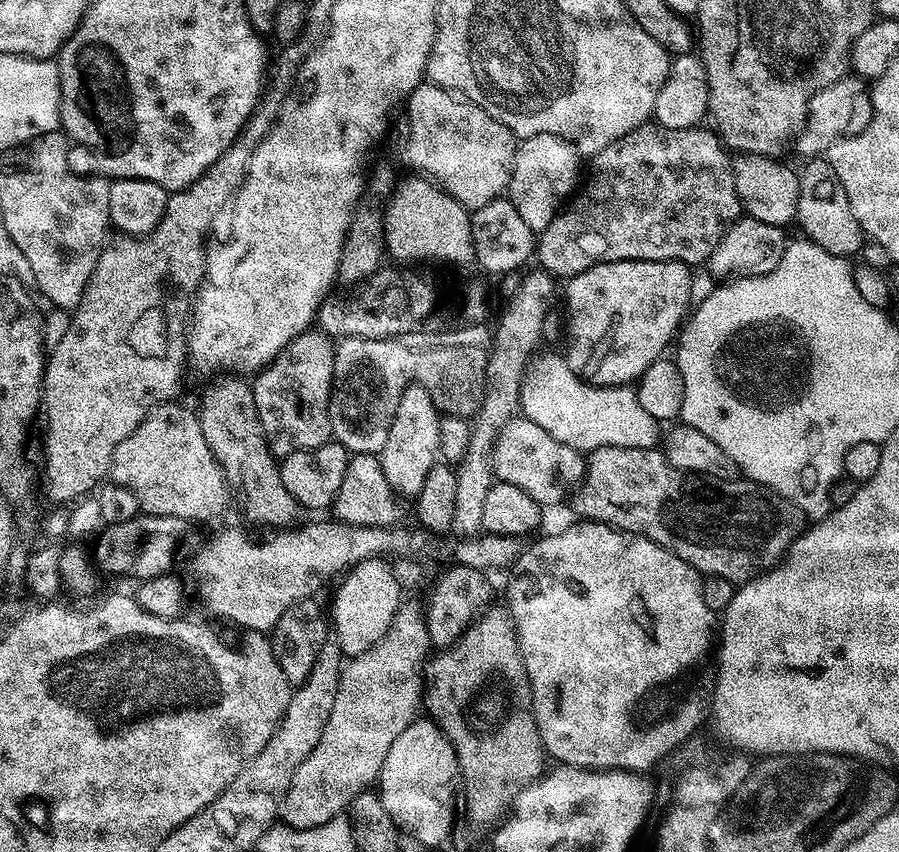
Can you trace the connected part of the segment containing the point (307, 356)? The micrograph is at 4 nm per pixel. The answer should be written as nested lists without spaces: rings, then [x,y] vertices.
[[[309,330],[291,340],[251,381],[254,406],[273,456],[283,458],[298,450],[317,448],[333,439],[328,407],[335,353],[333,337],[319,330]]]

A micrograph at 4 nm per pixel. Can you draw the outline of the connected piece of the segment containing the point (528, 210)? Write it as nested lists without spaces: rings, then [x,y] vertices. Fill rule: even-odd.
[[[552,135],[530,136],[525,139],[524,144],[534,150],[534,154],[522,154],[517,157],[517,166],[512,171],[511,182],[506,192],[520,217],[535,234],[539,234],[546,229],[577,189],[582,174],[582,157],[572,143],[566,143],[565,140]]]

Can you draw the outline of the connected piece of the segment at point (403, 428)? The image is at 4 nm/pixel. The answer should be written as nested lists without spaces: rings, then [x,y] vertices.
[[[409,383],[408,389],[398,402],[398,410],[392,419],[386,442],[378,453],[382,474],[390,484],[397,497],[414,498],[426,482],[426,474],[437,464],[440,455],[440,421],[441,413],[427,390],[420,384]]]

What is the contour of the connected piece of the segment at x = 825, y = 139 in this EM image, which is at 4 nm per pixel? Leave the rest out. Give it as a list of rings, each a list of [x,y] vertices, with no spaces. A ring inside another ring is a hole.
[[[845,74],[808,99],[806,126],[800,128],[794,143],[804,158],[823,157],[835,140],[842,136],[855,136],[868,124],[871,116],[872,93],[869,85],[855,74]]]

